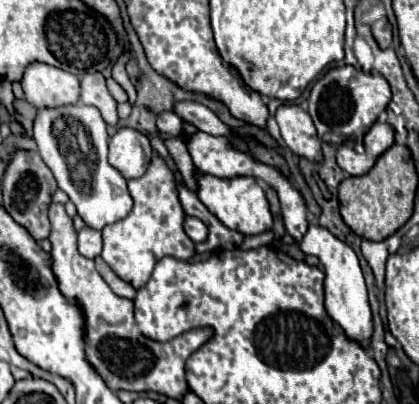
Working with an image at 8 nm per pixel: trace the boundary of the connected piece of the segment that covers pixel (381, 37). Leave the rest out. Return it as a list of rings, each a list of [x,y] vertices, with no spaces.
[[[386,16],[372,24],[372,34],[374,34],[376,42],[380,44],[380,48],[388,48],[392,44],[392,24],[388,22]]]

